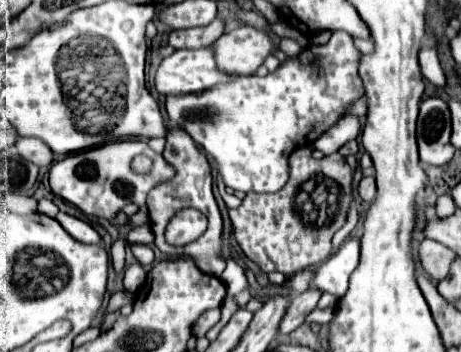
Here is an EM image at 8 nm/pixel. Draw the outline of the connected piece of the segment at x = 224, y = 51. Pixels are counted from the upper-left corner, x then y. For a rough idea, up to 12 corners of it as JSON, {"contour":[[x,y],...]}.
{"contour":[[239,27],[215,43],[221,71],[249,75],[275,55],[265,31]]}

